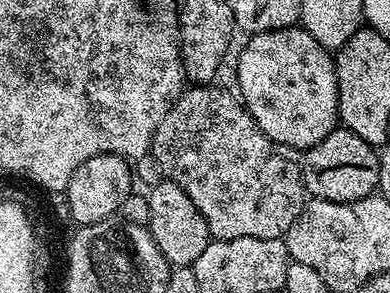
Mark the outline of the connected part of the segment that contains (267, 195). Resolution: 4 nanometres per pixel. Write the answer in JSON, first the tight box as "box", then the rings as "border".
{"box":[150,85,309,239],"border":[[[191,85],[180,94],[179,100],[172,105],[169,113],[165,113],[165,117],[161,117],[161,125],[157,125],[157,129],[153,133],[153,141],[151,142],[150,158],[155,158],[155,163],[159,166],[159,171],[164,180],[181,185],[181,189],[185,189],[185,193],[189,193],[189,201],[193,201],[193,205],[197,205],[197,209],[201,209],[201,217],[205,217],[205,225],[209,225],[209,233],[212,239],[236,239],[237,237],[257,237],[258,239],[283,239],[288,229],[293,225],[293,221],[297,221],[297,217],[303,212],[303,205],[307,202],[309,196],[303,186],[303,172],[300,164],[295,163],[291,159],[286,159],[284,152],[280,150],[276,144],[259,126],[257,121],[253,121],[253,117],[247,112],[246,107],[234,94],[231,95],[227,91],[222,91],[216,85]]]}

